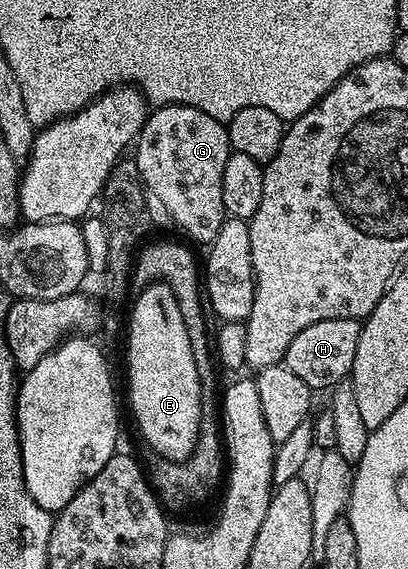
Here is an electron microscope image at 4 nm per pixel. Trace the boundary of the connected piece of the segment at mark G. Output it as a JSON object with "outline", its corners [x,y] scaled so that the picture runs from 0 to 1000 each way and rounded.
{"outline":[[[395,185],[363,197],[350,225],[328,250],[328,262],[326,281],[341,295],[341,309],[358,337],[390,351],[392,364],[419,380],[422,392],[478,424],[512,427],[532,420],[532,406],[542,406],[542,392],[551,387],[542,308],[551,308],[551,286],[571,265],[554,218],[522,209],[522,202],[502,202],[502,195],[483,195],[483,188]]]}

